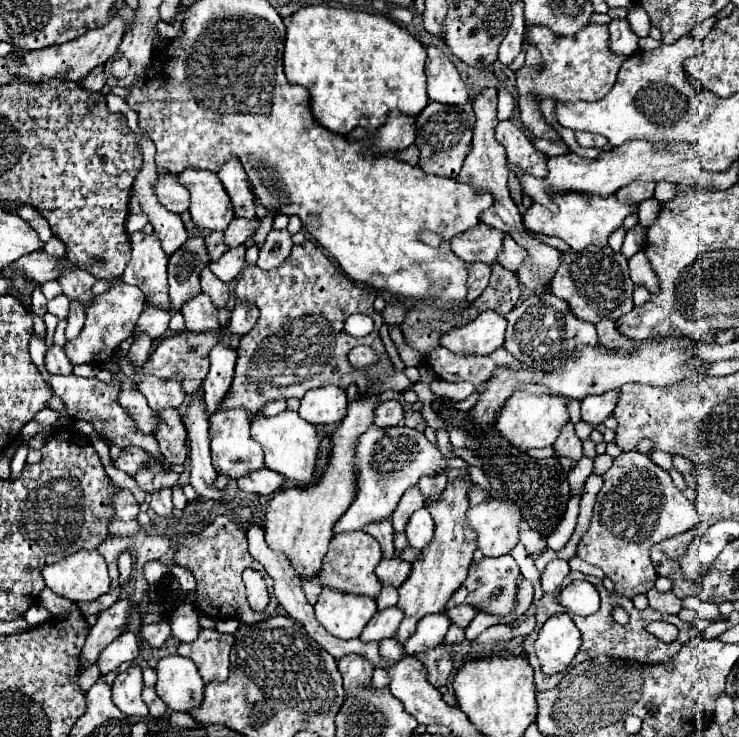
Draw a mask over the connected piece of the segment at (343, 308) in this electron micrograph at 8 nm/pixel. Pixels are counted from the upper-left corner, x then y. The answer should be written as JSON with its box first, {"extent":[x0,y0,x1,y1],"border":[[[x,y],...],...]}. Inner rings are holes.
{"extent":[222,240,412,414],"border":[[[306,240],[304,244],[294,246],[290,258],[274,270],[266,272],[258,266],[246,266],[242,274],[236,278],[234,294],[236,302],[256,304],[260,316],[256,326],[240,338],[240,344],[236,348],[236,378],[232,382],[228,396],[224,398],[222,408],[244,406],[256,414],[262,412],[268,402],[280,398],[302,398],[308,390],[328,384],[336,384],[344,390],[356,384],[358,390],[366,394],[390,388],[396,392],[406,392],[412,388],[408,386],[410,380],[406,378],[406,374],[390,362],[380,334],[372,332],[364,336],[364,340],[358,340],[344,332],[344,318],[354,312],[372,316],[374,328],[380,330],[384,320],[372,308],[372,298],[376,300],[376,292],[352,282],[322,252],[322,248],[316,242]],[[376,338],[378,356],[384,356],[384,362],[378,362],[378,368],[370,374],[352,370],[346,358],[348,352],[360,342],[372,346]]]}

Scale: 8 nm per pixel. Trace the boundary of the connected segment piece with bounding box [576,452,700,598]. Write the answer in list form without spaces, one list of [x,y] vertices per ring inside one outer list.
[[[622,452],[610,470],[604,472],[604,486],[596,496],[590,528],[578,542],[578,556],[602,568],[614,582],[614,590],[626,598],[646,594],[654,588],[656,570],[650,562],[650,548],[674,534],[682,534],[700,522],[692,504],[672,482],[670,474],[638,452]]]

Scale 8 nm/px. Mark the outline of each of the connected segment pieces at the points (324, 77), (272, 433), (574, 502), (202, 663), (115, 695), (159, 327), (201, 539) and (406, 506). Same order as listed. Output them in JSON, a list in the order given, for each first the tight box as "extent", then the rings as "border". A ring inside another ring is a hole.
[{"extent":[284,6,428,136],"border":[[[304,6],[290,16],[290,24],[286,28],[284,72],[288,82],[308,88],[314,120],[342,136],[352,132],[356,126],[376,130],[384,124],[386,114],[392,108],[398,108],[406,116],[418,116],[428,104],[424,72],[426,58],[426,48],[414,36],[378,13],[354,8]]]},{"extent":[252,410,320,488],"border":[[[284,410],[282,414],[272,418],[256,414],[252,418],[252,436],[262,446],[264,462],[270,470],[282,474],[286,480],[294,482],[300,488],[308,488],[314,484],[314,470],[320,452],[320,436],[312,424],[308,424],[298,416],[298,412]]]},{"extent":[548,494,580,550],"border":[[[572,494],[568,500],[568,508],[566,514],[562,518],[562,522],[558,524],[558,528],[548,536],[548,548],[552,550],[562,550],[566,546],[566,542],[570,540],[574,526],[576,526],[576,518],[578,518],[578,508],[580,508],[580,498],[578,494]]]},{"extent":[176,628,232,684],"border":[[[200,628],[194,642],[180,642],[176,646],[176,654],[190,658],[206,684],[224,682],[228,678],[228,654],[232,642],[232,634]]]},{"extent":[112,666,148,716],"border":[[[138,666],[118,672],[112,684],[112,700],[126,716],[148,716],[148,708],[140,692],[142,692],[142,672]]]},{"extent":[138,306,172,338],"border":[[[146,306],[144,312],[140,314],[138,320],[138,328],[142,332],[146,332],[150,338],[162,338],[168,330],[168,322],[170,322],[172,314],[164,308],[156,308],[156,306]]]},{"extent":[170,506,278,624],"border":[[[236,506],[230,510],[230,514],[216,516],[198,534],[192,534],[190,530],[186,530],[184,534],[172,534],[170,536],[170,546],[176,548],[176,552],[172,556],[172,564],[178,564],[178,566],[190,570],[196,578],[194,608],[200,614],[214,618],[214,620],[236,618],[244,624],[254,624],[254,622],[262,622],[262,620],[270,618],[276,612],[278,600],[272,594],[272,578],[268,576],[264,566],[248,554],[246,530],[248,530],[252,520],[254,520],[254,512],[250,506]],[[246,568],[260,572],[262,578],[266,580],[266,586],[270,592],[270,604],[264,612],[258,612],[258,614],[252,612],[248,602],[246,602],[246,592],[244,592],[244,584],[242,584],[242,572]]]},{"extent":[392,486,424,534],"border":[[[416,486],[410,488],[410,490],[402,496],[396,512],[392,514],[394,532],[396,532],[396,534],[402,534],[404,528],[406,528],[406,524],[408,524],[408,520],[410,520],[410,516],[412,516],[418,508],[422,508],[422,506],[424,506],[424,498],[422,498],[420,490],[418,490]]]}]

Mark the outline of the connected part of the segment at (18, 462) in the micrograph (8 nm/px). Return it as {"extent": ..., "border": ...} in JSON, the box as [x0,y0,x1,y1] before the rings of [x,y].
{"extent":[10,444,29,479],"border":[[[24,444],[18,448],[17,452],[12,458],[11,465],[10,465],[11,479],[15,479],[21,474],[26,464],[26,457],[28,455],[28,451],[29,448],[27,444]]]}

